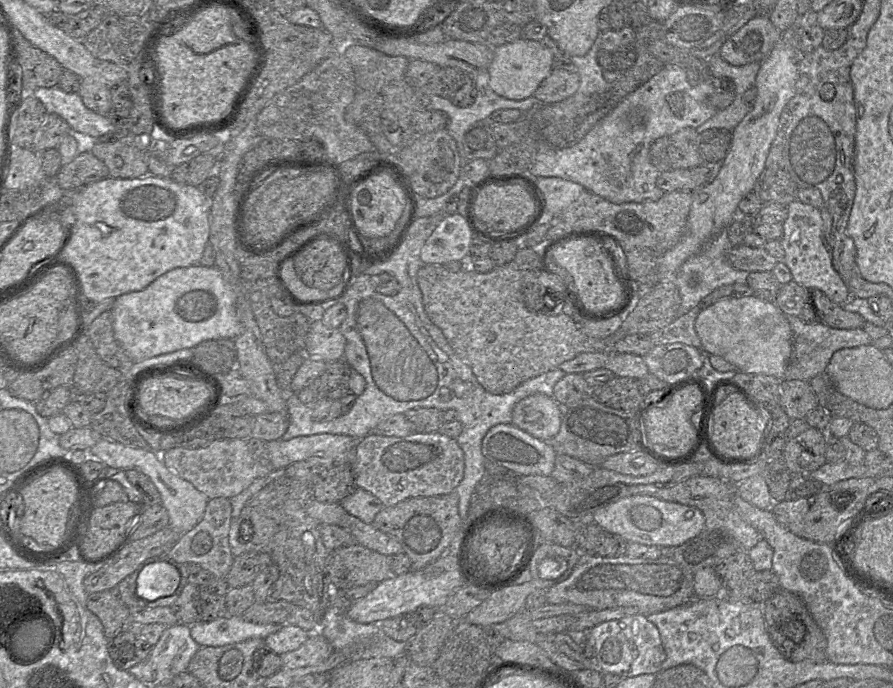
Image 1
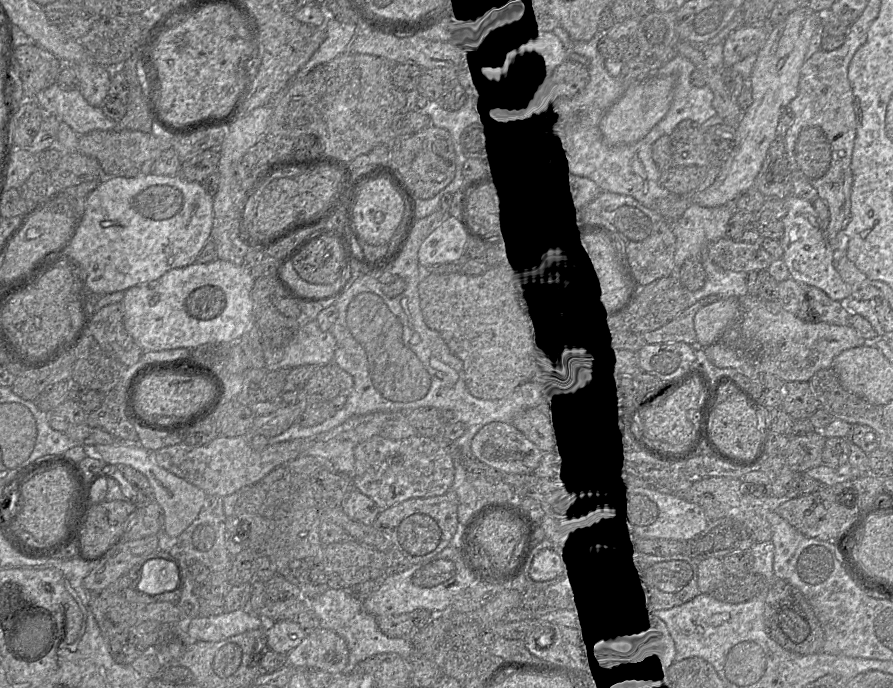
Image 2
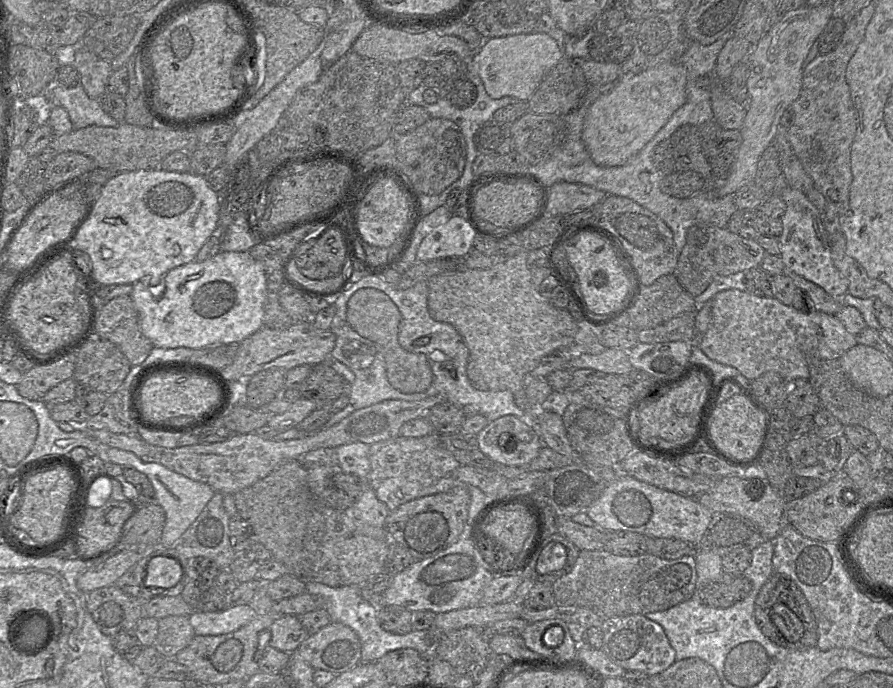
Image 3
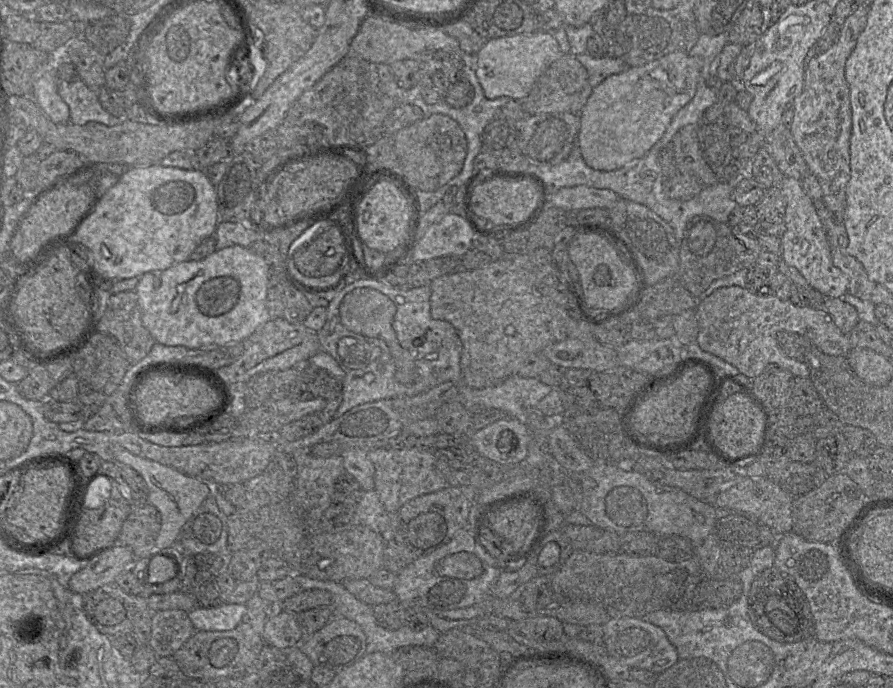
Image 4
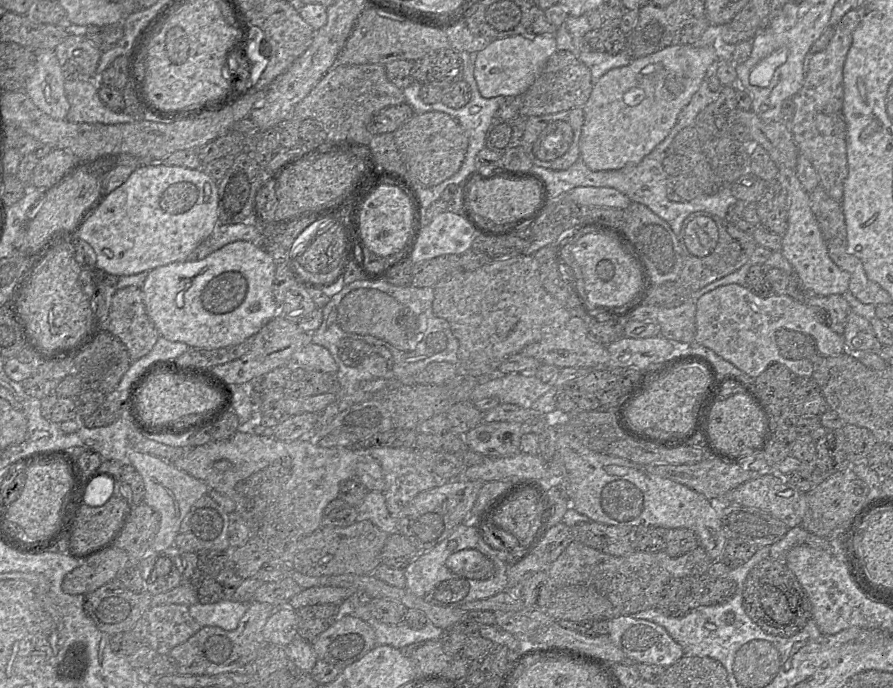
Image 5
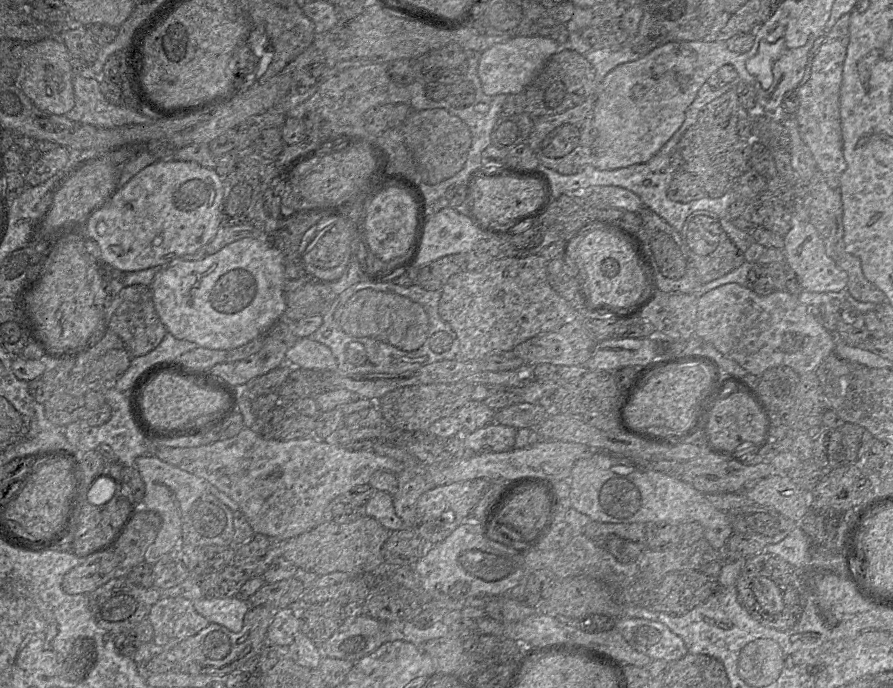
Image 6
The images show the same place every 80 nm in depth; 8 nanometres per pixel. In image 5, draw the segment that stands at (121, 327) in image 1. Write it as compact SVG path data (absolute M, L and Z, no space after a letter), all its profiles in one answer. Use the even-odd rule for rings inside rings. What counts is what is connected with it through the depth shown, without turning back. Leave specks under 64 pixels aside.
M234 241L223 246L217 251L213 251L202 260L198 261L179 261L167 264L165 266L152 269L142 287L143 301L146 309L146 313L154 326L158 330L160 336L170 340L178 341L187 344L189 347L199 347L203 349L218 349L229 346L234 346L242 343L247 338L255 335L268 321L274 318L279 313L279 307L277 306L273 297L273 283L276 273L276 264L272 256L257 247L255 244L248 241Z

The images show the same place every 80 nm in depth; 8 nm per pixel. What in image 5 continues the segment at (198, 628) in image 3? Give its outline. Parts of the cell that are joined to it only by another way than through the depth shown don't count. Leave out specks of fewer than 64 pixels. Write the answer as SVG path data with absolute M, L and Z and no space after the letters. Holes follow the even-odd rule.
M221 599L210 604L196 603L189 607L190 615L202 627L216 626L227 631L236 629L247 611L247 604L233 599Z

